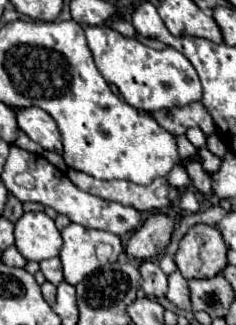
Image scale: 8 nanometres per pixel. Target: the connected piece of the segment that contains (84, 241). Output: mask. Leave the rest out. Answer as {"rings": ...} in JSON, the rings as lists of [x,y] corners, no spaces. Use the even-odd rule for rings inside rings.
{"rings":[[[69,223],[63,231],[63,249],[61,249],[61,263],[63,263],[63,275],[65,281],[71,285],[77,285],[83,281],[91,271],[99,267],[99,259],[95,255],[97,243],[109,243],[113,245],[115,253],[119,255],[123,251],[121,239],[107,231],[87,229],[77,223]]]}

